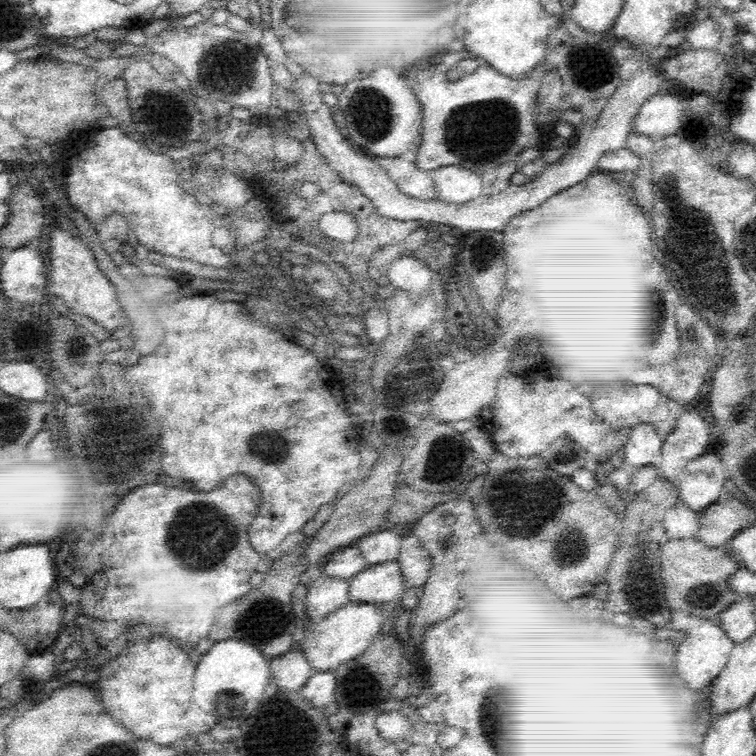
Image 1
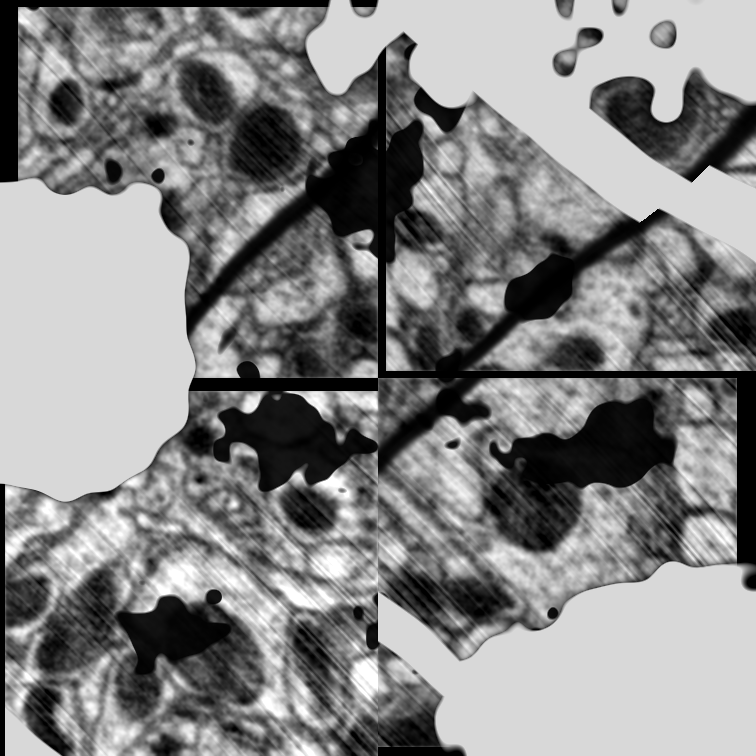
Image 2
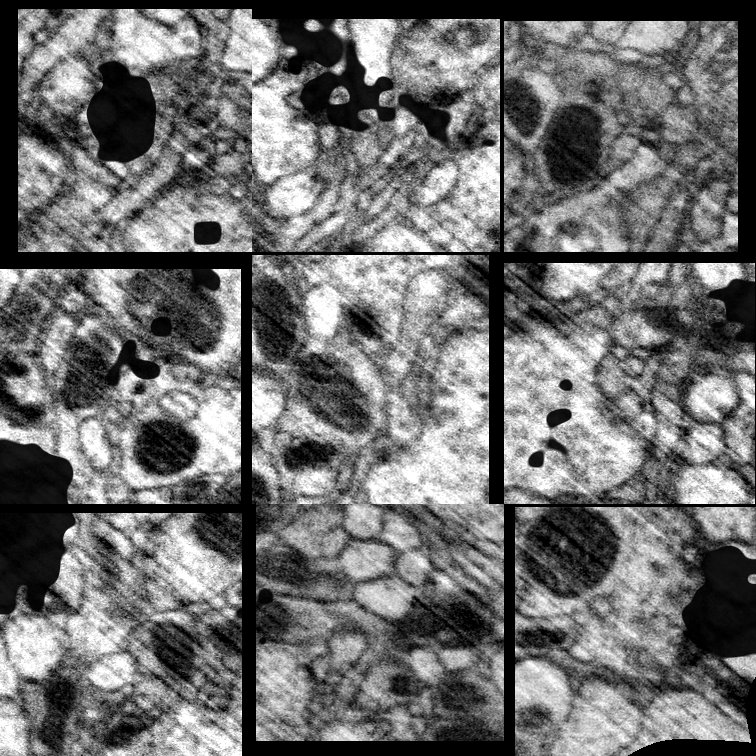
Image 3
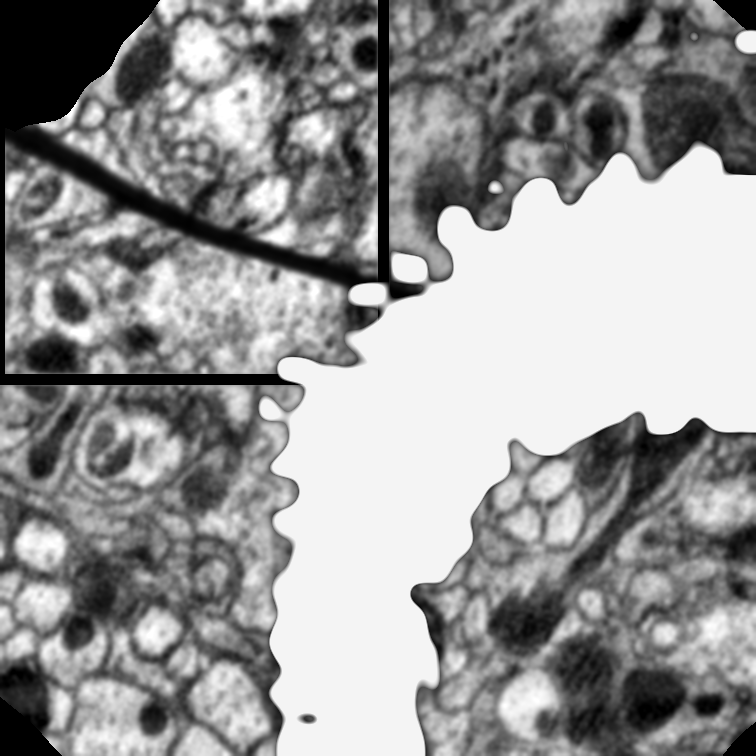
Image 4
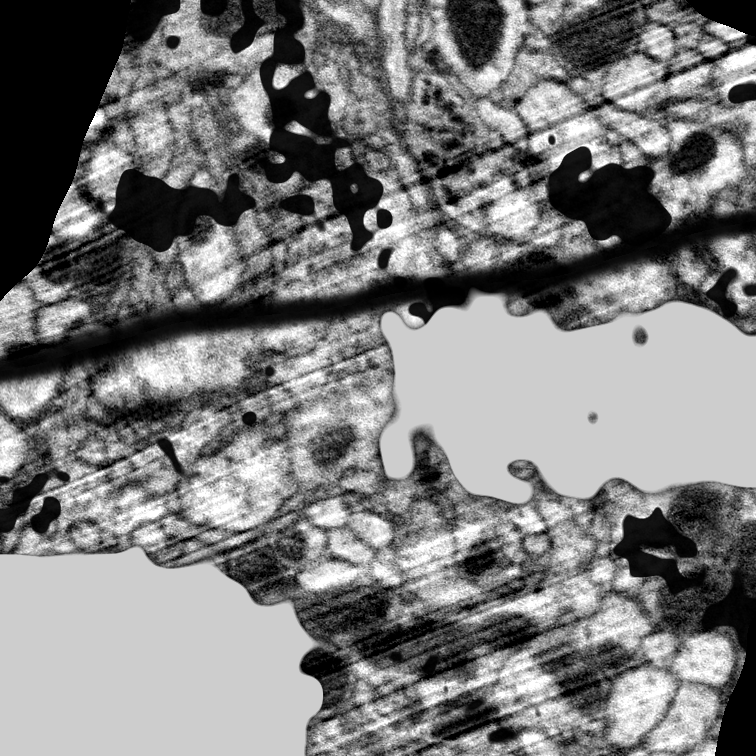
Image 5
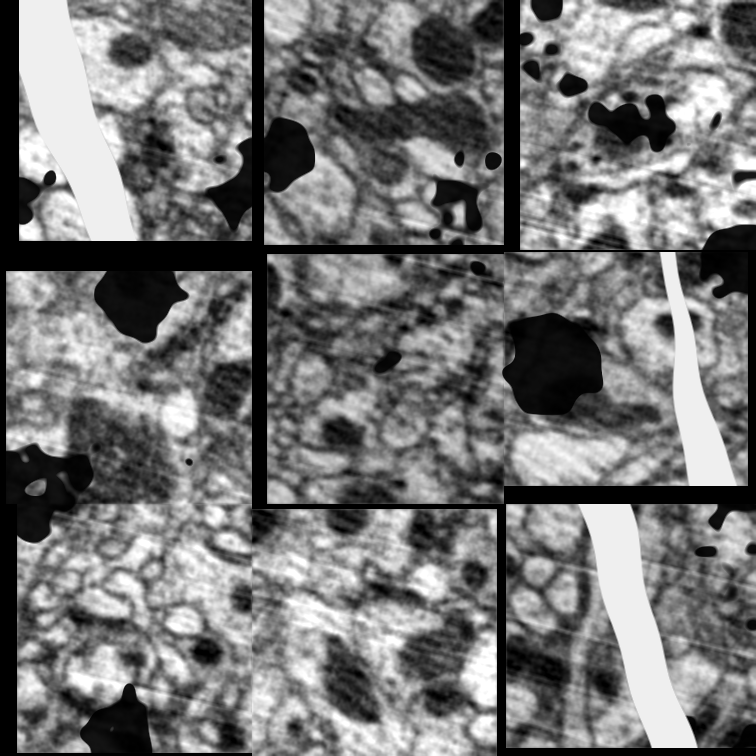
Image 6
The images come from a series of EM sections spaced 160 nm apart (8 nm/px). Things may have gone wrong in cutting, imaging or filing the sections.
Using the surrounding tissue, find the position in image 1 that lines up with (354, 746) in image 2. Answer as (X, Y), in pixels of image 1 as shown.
(431, 360)

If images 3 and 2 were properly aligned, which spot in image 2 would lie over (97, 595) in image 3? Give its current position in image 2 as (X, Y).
(476, 227)

